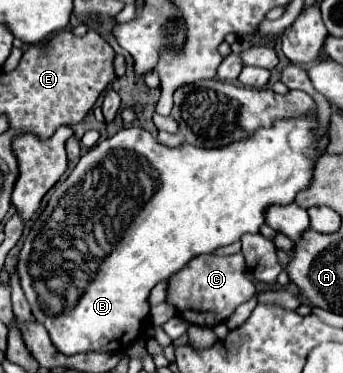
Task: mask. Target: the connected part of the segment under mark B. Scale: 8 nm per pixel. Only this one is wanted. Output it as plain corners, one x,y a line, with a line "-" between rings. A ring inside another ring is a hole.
313,112
313,114
307,114
307,116
299,116
299,118
277,120
277,122
273,122
273,126
259,128
253,136
249,136
245,140
239,140
239,142
233,142
229,146
221,146
221,148
197,148
197,146
189,146
189,144
183,144
181,148
167,148
167,146
159,144
157,138
153,138
147,130
143,130
139,126
123,128
115,136
95,144
89,152
85,152
79,158
73,172
55,188
55,192
51,194
45,210
41,212
37,222
31,226
27,238
23,242
23,248
19,252
17,272
19,272
19,278
21,278
21,286
25,290
25,296
31,304
33,318
47,328
53,346
65,356
79,354
81,350
83,352
89,352
89,350
111,352
111,350
121,348
121,352
125,352
143,334
143,328
147,326
147,314
149,314
147,298
149,298
151,288
157,282
163,282
163,280
171,278
191,258
195,258
199,254
213,254
217,248
223,248
227,244
237,242
245,232
259,234
259,228
265,222
265,210
269,206
291,204
295,200
297,192
305,190
311,184
315,162
327,152
327,150
319,150
319,138
321,138
319,120
317,120
317,114

